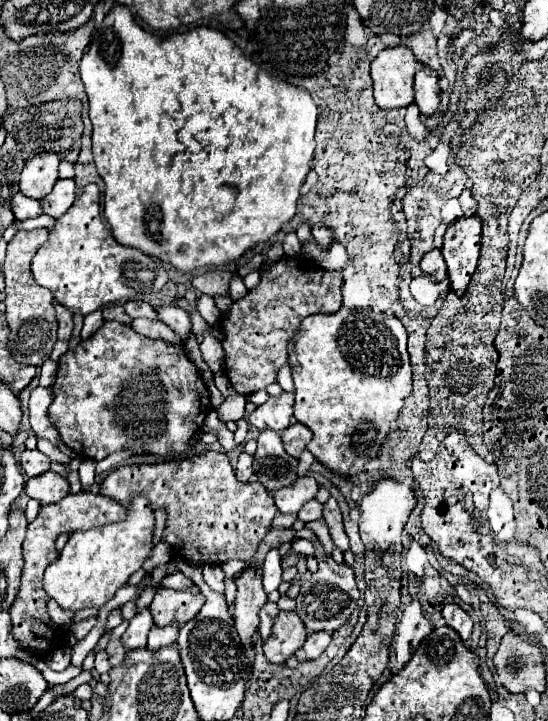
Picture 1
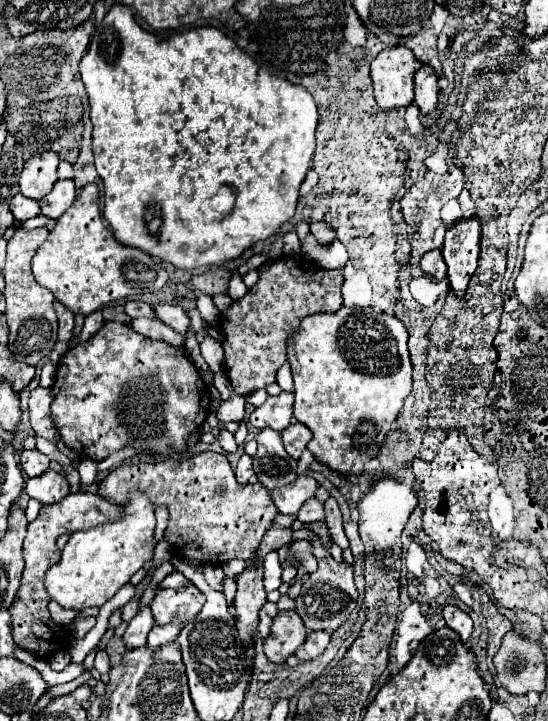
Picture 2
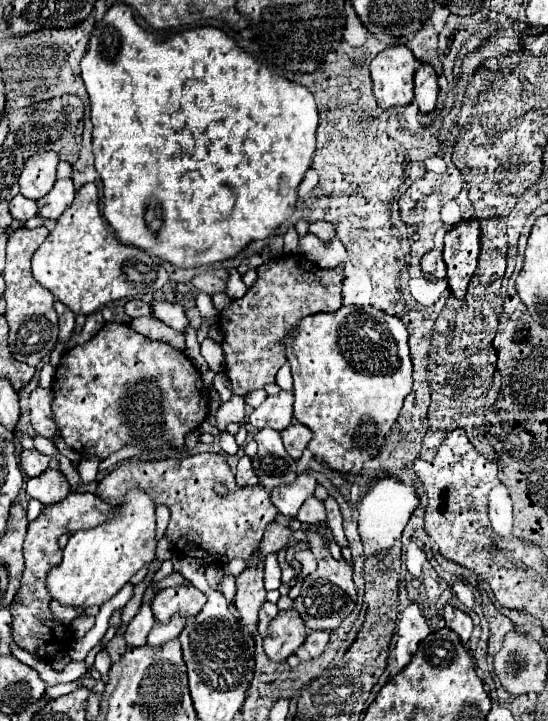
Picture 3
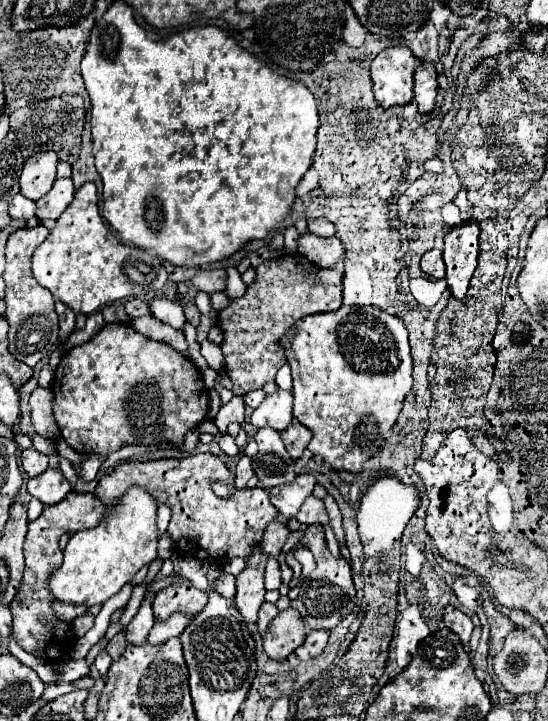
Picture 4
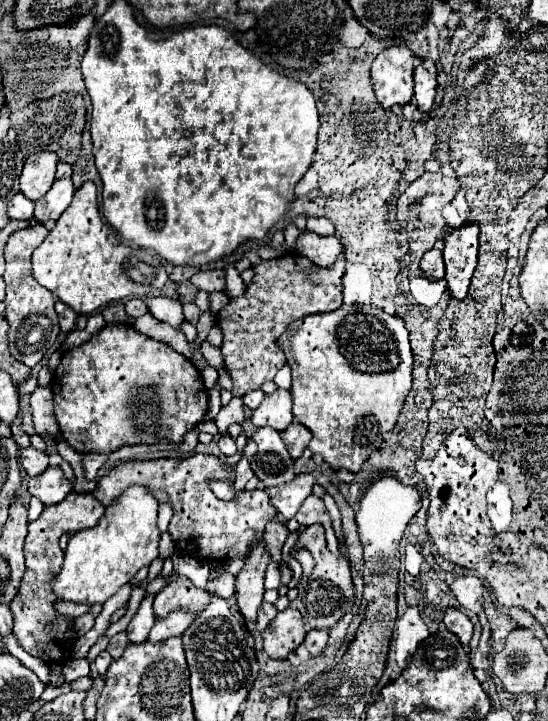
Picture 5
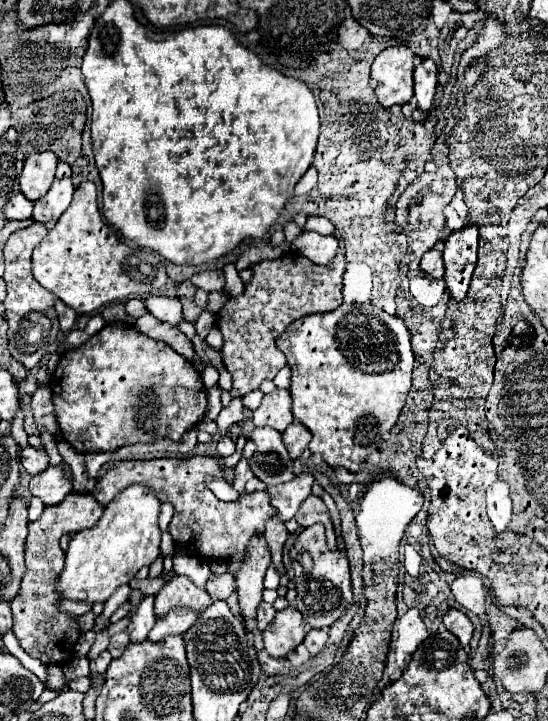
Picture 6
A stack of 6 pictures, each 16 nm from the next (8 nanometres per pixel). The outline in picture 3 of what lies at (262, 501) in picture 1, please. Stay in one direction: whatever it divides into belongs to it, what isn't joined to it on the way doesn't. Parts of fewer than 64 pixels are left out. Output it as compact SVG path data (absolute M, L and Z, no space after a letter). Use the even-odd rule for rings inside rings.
M212 452L154 462L122 462L98 482L96 496L108 504L120 504L130 488L144 488L156 504L166 504L170 508L172 518L166 536L180 554L196 560L248 560L258 548L266 526L278 514L262 486L238 488L226 458ZM214 484L226 484L230 490L228 496L218 496Z

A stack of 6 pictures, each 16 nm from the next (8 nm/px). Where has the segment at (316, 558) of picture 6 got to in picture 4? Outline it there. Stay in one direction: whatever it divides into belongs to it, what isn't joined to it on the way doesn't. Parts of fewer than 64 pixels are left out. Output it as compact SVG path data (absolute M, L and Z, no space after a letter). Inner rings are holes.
M320 524L308 526L298 544L306 546L314 554L316 568L308 578L300 580L300 594L292 604L302 614L308 628L312 628L312 630L332 630L354 608L356 590L354 590L354 584L352 584L350 564L344 556L336 558L336 556L330 554L330 550L326 548L326 540L324 540L324 528Z

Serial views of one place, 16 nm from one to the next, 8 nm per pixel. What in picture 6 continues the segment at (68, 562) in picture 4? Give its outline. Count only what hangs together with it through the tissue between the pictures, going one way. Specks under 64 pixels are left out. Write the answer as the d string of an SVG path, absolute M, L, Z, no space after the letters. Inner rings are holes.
M130 484L104 508L94 528L72 536L66 552L66 566L56 584L58 594L70 600L106 602L118 586L128 584L128 580L134 578L142 566L150 566L158 558L158 514L160 500L156 498L154 490L146 488L144 484Z

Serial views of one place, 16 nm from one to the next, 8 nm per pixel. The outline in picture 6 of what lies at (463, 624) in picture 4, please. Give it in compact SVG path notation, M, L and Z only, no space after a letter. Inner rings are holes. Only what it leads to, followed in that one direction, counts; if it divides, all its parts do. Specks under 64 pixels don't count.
M448 610L444 616L444 626L448 632L456 634L460 644L466 648L470 644L472 638L472 622L468 620L468 616L460 610Z

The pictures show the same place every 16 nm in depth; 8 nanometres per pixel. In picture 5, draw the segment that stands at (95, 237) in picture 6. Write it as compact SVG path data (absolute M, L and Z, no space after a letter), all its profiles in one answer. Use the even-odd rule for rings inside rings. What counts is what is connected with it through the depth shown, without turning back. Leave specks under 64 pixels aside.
M84 182L74 192L72 204L58 218L46 240L34 250L32 272L40 286L50 290L76 314L92 314L122 298L148 296L168 280L164 262L160 264L160 260L146 250L132 250L118 242L114 228L100 216L94 182Z

